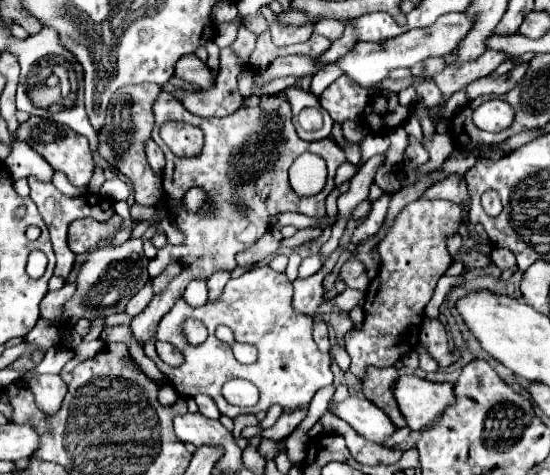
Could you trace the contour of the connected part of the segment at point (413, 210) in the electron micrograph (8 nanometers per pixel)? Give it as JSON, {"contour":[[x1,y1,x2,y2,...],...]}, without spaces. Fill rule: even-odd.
{"contour":[[447,200,411,202,395,218,387,236,379,242,381,266,365,294,365,320,361,330,345,334,345,348,351,356,351,372,365,378,369,366,389,368,415,350,423,312,435,292,437,280,451,266,447,238,459,230,461,208]]}

